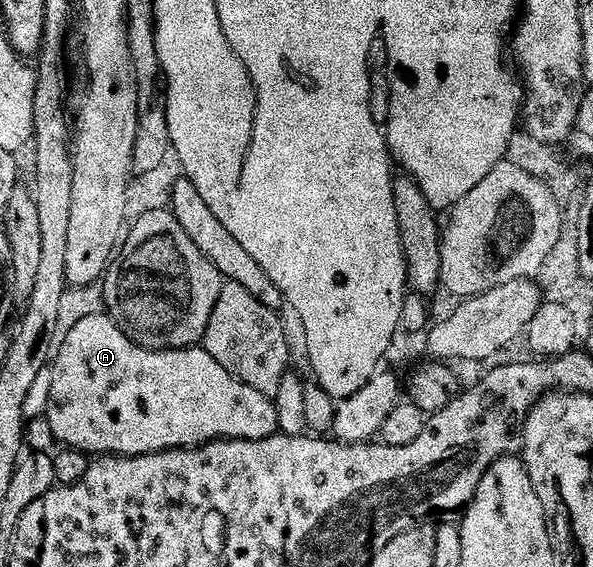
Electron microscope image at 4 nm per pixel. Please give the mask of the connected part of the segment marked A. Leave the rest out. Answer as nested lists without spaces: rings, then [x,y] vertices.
[[[107,312],[99,313],[98,315],[90,315],[90,319],[82,319],[82,323],[77,323],[77,325],[74,326],[74,331],[70,331],[70,335],[66,335],[66,343],[62,343],[62,347],[55,350],[54,364],[51,366],[50,371],[54,375],[54,387],[50,387],[50,403],[48,404],[48,411],[46,414],[48,429],[61,441],[59,443],[61,446],[75,449],[78,453],[111,455],[113,457],[149,457],[152,453],[166,453],[169,449],[194,449],[201,445],[210,445],[214,441],[261,441],[267,437],[277,436],[278,433],[278,411],[276,410],[275,400],[264,395],[262,391],[256,391],[254,387],[247,386],[246,383],[232,375],[230,371],[226,371],[221,363],[218,363],[217,359],[212,358],[203,347],[193,347],[191,349],[143,349],[140,345],[135,345],[134,342],[112,322],[112,318],[108,316]]]

